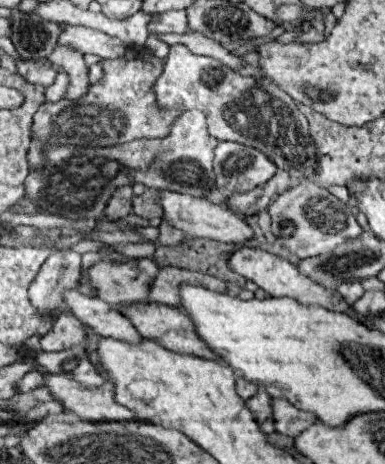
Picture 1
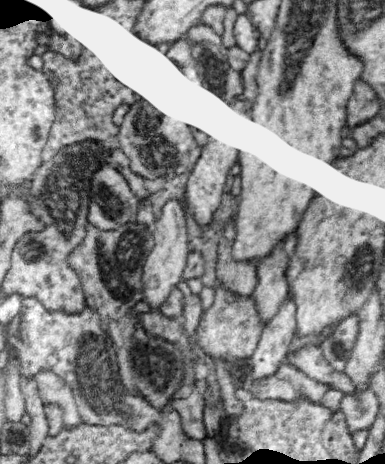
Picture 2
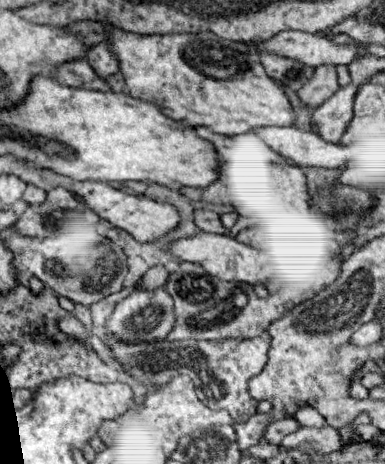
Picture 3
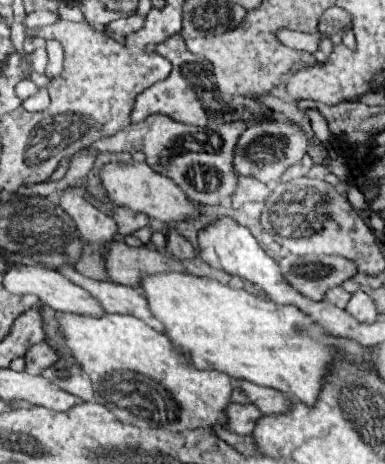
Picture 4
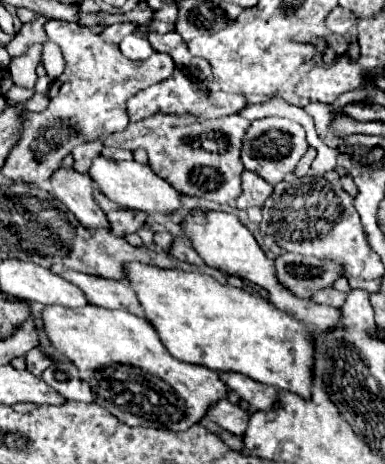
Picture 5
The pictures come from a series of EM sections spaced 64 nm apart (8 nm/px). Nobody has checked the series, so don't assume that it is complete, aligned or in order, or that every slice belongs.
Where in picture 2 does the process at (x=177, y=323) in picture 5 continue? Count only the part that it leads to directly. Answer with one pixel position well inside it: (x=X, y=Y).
(x=306, y=74)

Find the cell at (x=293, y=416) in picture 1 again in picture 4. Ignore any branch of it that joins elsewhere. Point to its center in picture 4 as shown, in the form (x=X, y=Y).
(x=273, y=403)

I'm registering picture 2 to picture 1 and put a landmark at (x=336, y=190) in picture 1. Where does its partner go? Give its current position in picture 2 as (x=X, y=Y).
(x=121, y=112)

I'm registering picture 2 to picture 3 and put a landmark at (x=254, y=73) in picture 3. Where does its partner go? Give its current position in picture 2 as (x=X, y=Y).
(x=343, y=311)

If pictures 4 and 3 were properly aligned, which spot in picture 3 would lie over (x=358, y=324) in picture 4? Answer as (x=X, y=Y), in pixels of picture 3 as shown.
(x=14, y=170)

